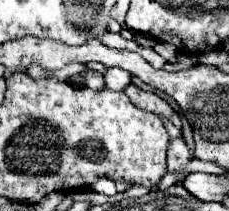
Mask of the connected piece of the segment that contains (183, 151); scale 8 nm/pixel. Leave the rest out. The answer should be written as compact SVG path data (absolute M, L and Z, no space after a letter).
M171 139L169 153L167 153L167 171L169 173L181 173L183 167L189 163L191 153L183 139Z

